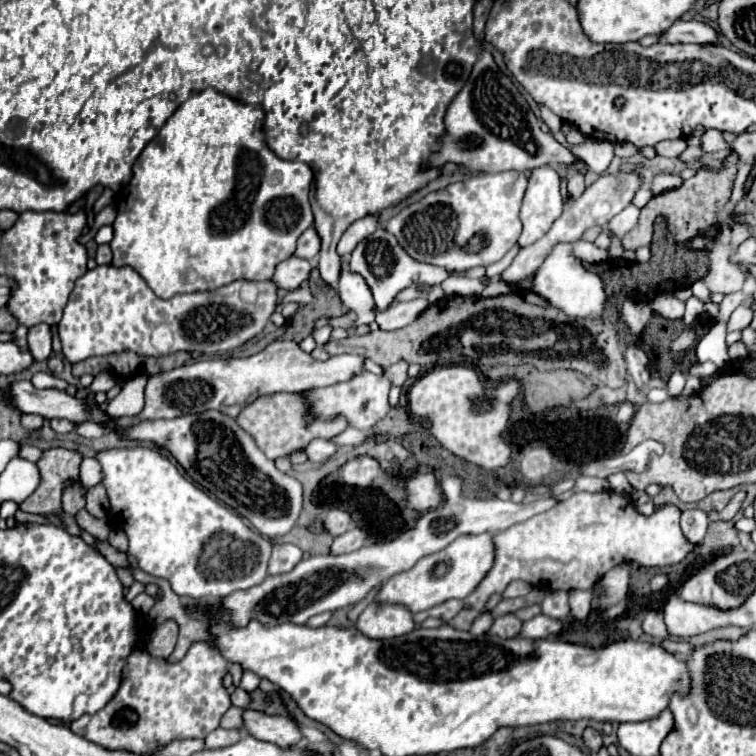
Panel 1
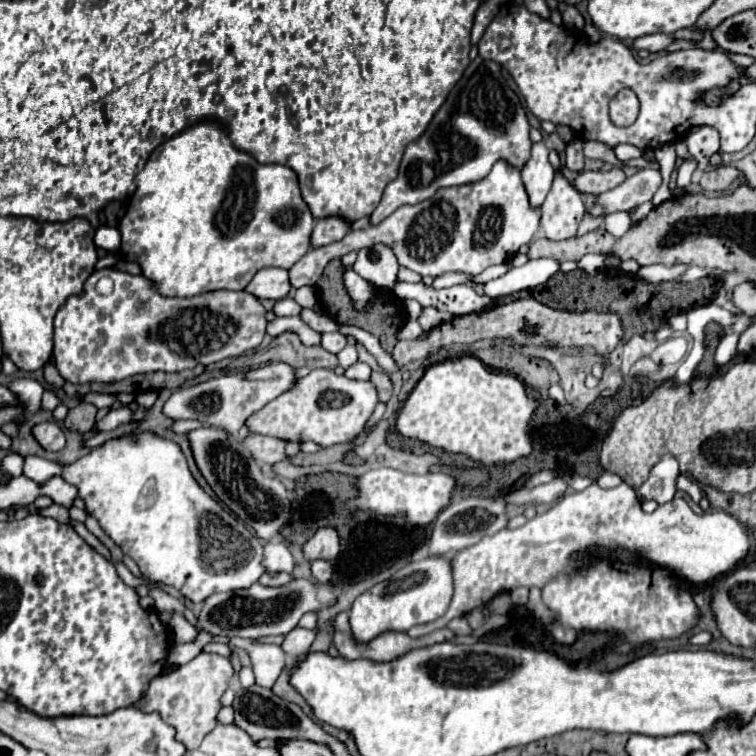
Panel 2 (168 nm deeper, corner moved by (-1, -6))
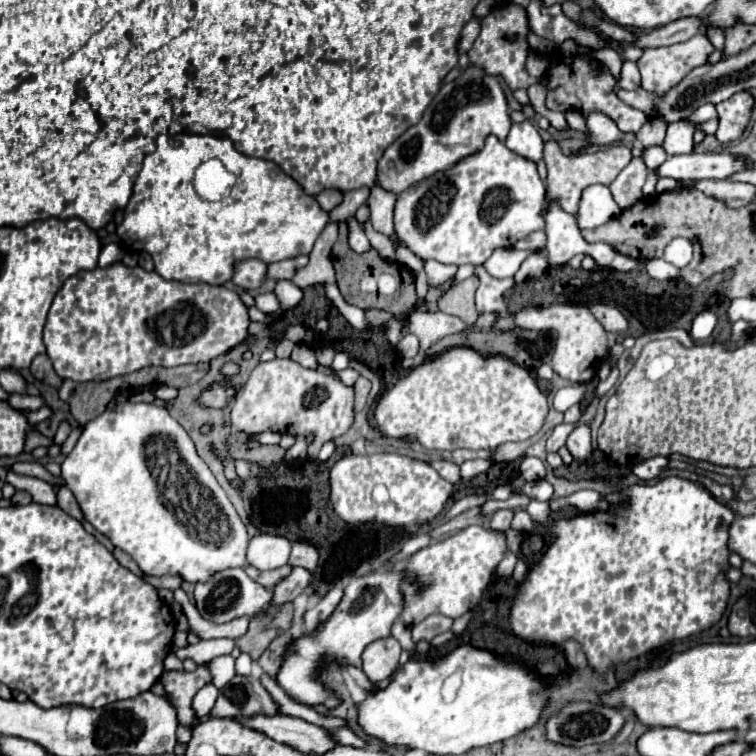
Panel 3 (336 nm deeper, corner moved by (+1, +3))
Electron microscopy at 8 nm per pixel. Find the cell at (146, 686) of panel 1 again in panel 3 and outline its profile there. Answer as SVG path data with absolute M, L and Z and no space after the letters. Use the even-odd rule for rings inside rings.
M200 664L192 672L176 672L176 670L166 670L162 674L162 686L164 686L164 696L172 704L172 708L178 714L180 726L190 726L194 728L200 720L192 708L192 698L196 692L212 682L212 674L208 664Z

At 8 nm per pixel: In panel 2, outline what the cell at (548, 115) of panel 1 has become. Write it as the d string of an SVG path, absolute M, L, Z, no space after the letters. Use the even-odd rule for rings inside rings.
M556 150L549 151L549 161L556 170L554 185L542 205L542 231L552 241L570 239L576 235L584 215L580 193L564 179L562 164Z

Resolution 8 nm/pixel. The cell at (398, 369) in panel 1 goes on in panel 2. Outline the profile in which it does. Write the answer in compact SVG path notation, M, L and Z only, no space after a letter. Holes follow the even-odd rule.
M380 371L380 373L372 373L370 381L374 383L374 387L378 391L378 401L386 403L392 397L392 381L390 381L390 377Z

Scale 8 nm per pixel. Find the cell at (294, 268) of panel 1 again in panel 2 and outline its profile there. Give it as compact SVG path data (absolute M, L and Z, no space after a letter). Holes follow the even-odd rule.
M268 267L254 275L254 279L246 285L246 293L252 293L258 299L284 299L290 291L288 271L280 267Z

